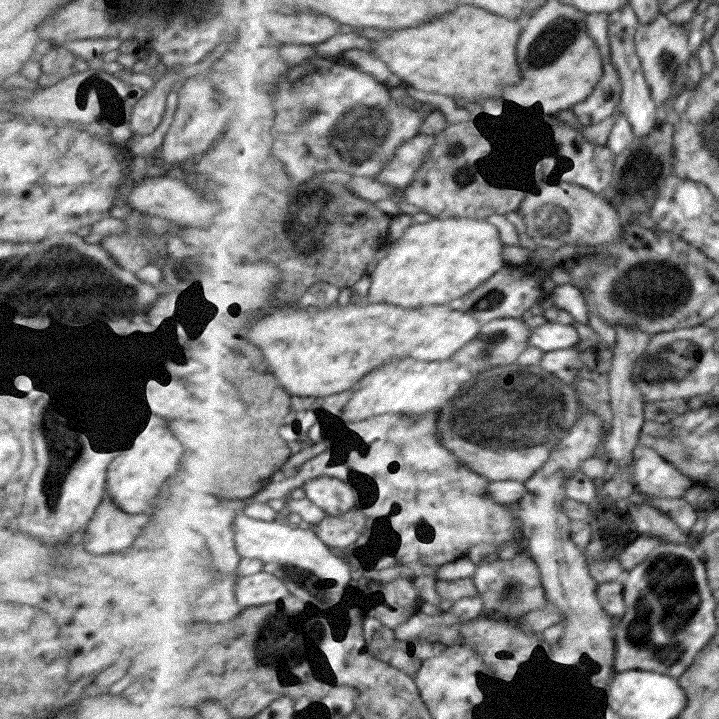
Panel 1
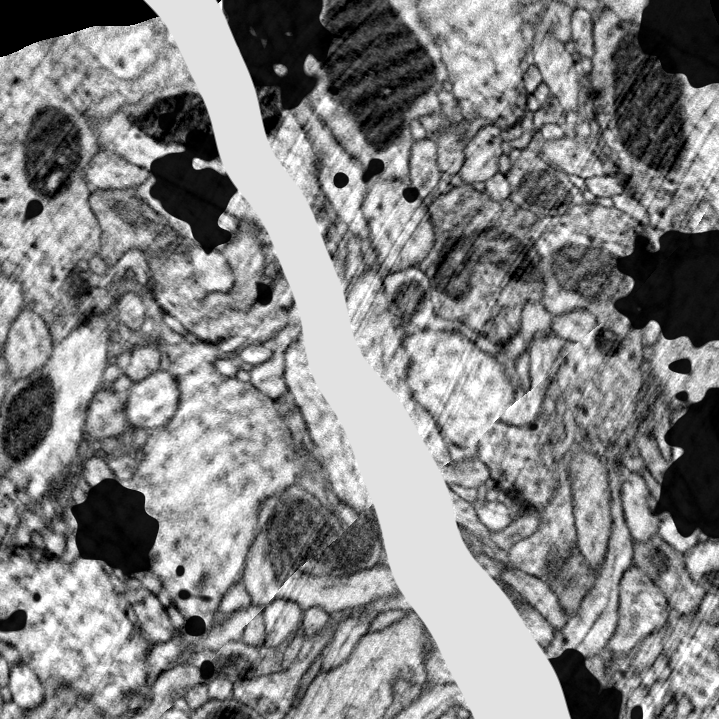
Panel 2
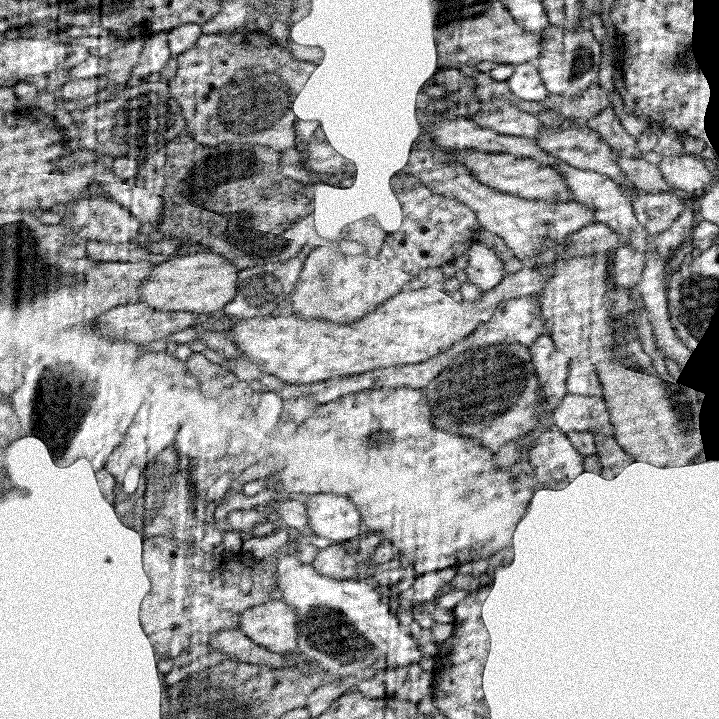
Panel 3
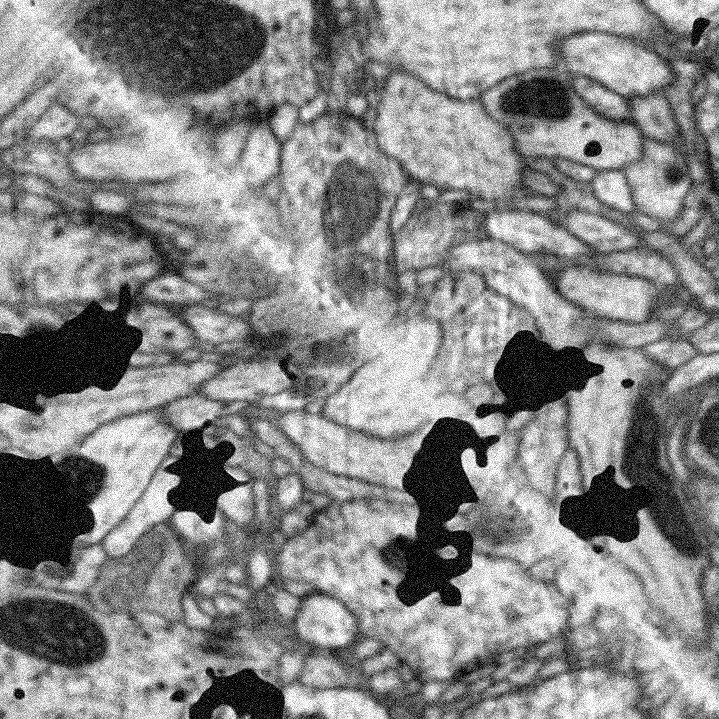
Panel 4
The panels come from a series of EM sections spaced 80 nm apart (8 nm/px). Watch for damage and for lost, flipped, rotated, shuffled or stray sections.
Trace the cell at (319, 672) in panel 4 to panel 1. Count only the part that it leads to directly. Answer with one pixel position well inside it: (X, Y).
(339, 531)

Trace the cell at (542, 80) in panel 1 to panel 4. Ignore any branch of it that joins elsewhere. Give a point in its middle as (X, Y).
(539, 106)

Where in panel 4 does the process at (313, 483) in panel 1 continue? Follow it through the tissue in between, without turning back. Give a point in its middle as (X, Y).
(327, 623)

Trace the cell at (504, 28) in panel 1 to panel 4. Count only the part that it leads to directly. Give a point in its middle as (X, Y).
(432, 137)

